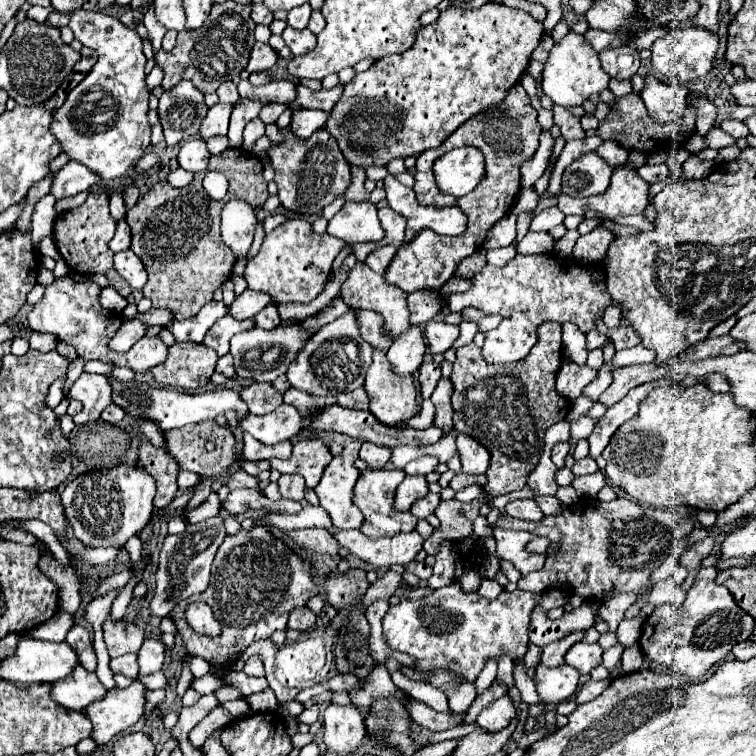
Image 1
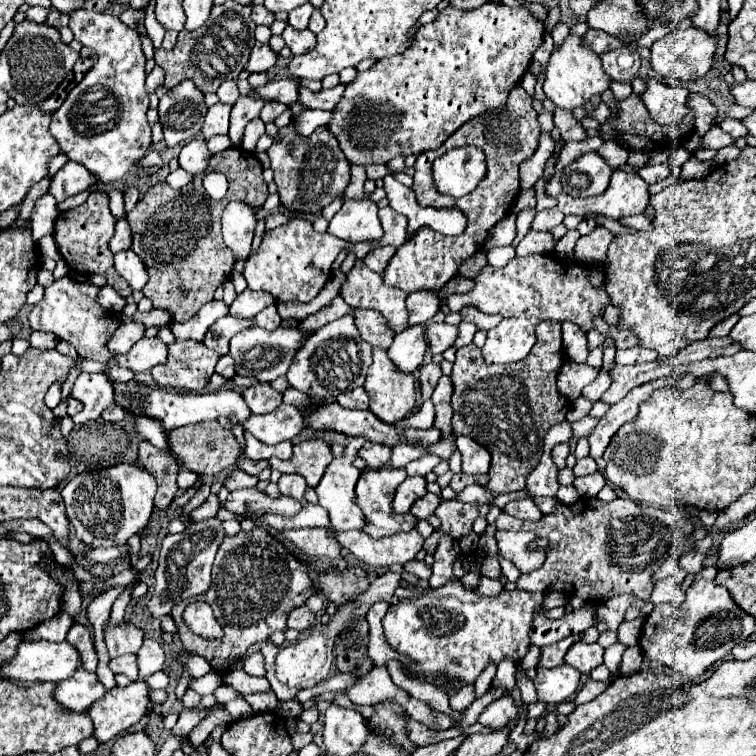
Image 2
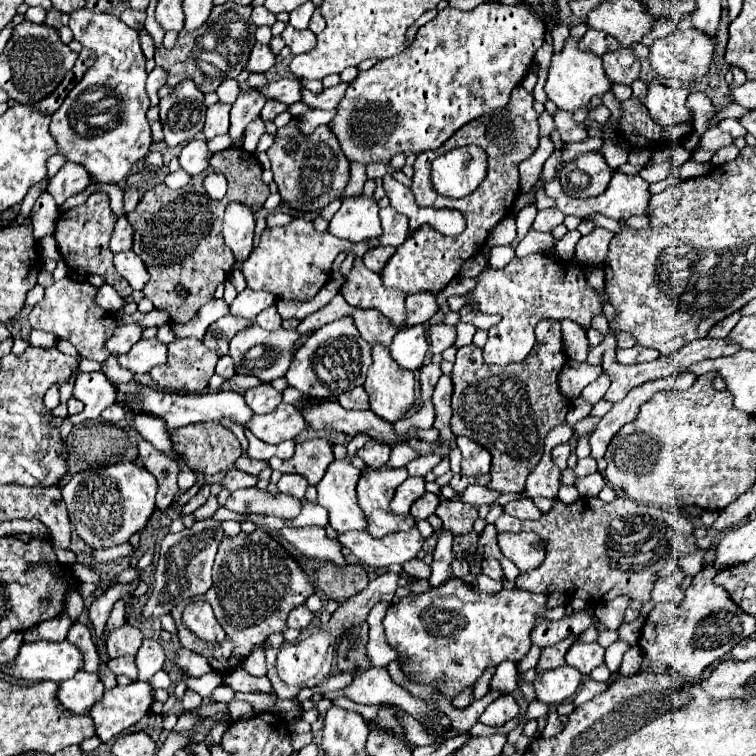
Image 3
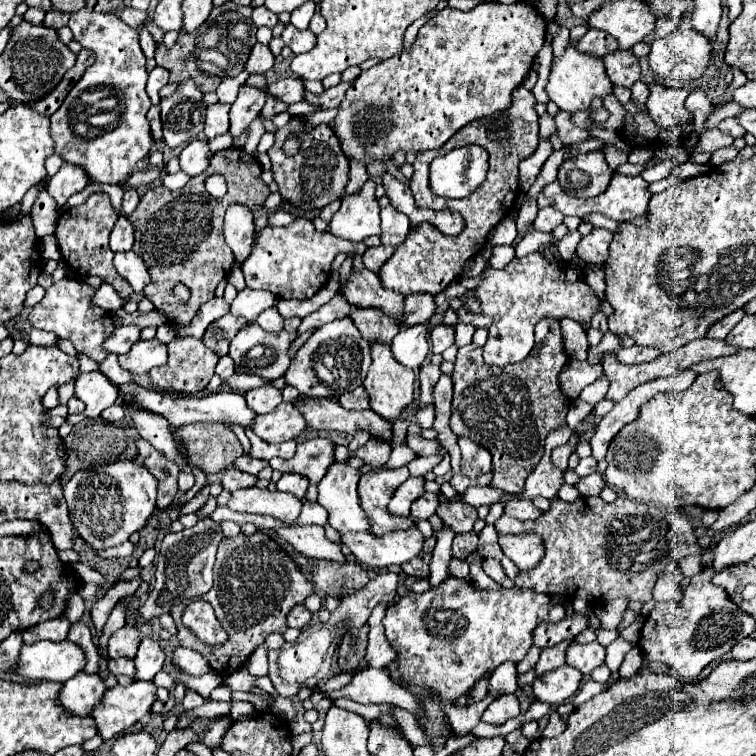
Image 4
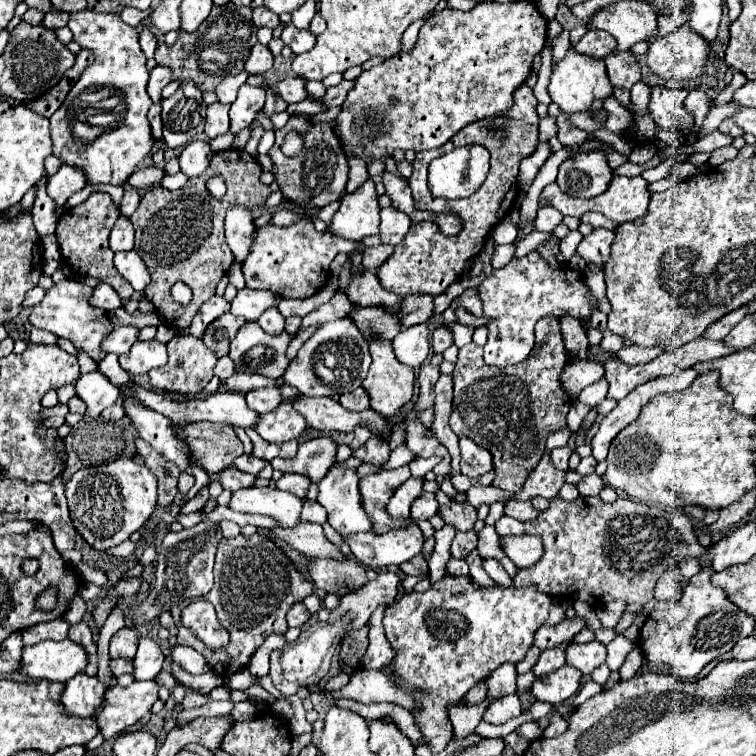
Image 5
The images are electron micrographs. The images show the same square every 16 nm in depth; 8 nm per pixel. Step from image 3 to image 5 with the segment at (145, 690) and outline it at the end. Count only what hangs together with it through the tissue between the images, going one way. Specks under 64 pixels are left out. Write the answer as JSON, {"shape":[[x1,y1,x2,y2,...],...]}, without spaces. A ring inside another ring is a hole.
{"shape":[[156,680,150,682,134,682,128,688,114,686,106,692,106,704,96,714,98,726,104,738,112,738,124,728,136,724,142,716,146,716,152,704,158,700,160,684]]}

